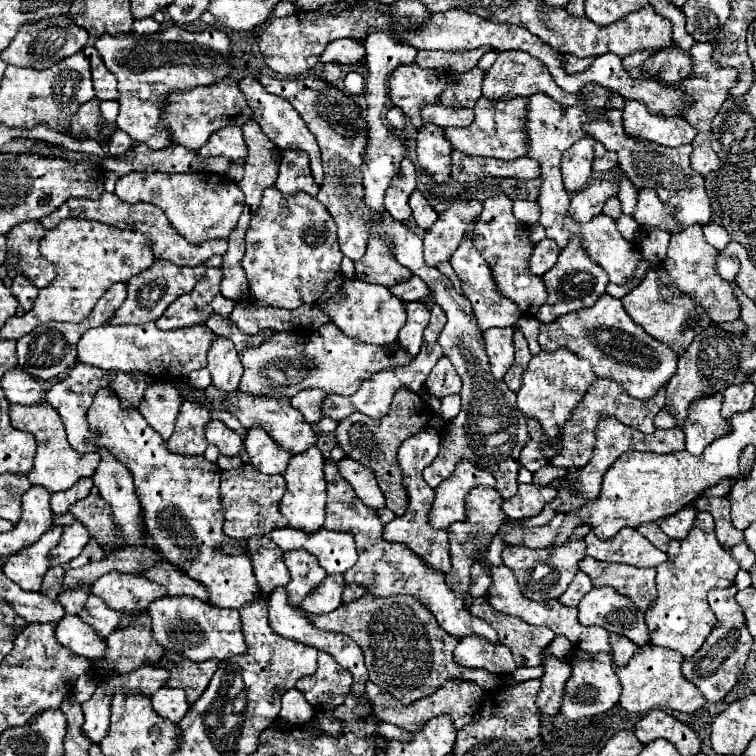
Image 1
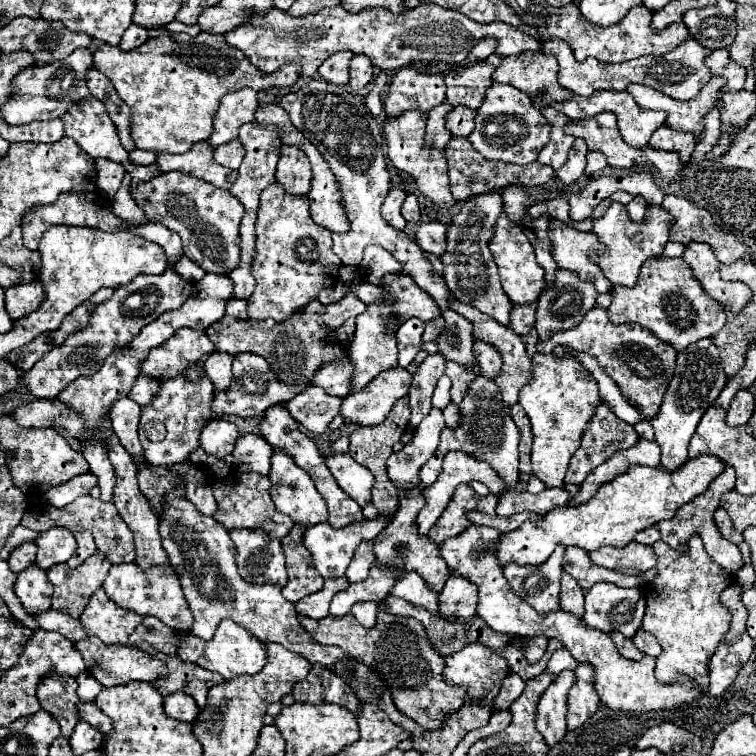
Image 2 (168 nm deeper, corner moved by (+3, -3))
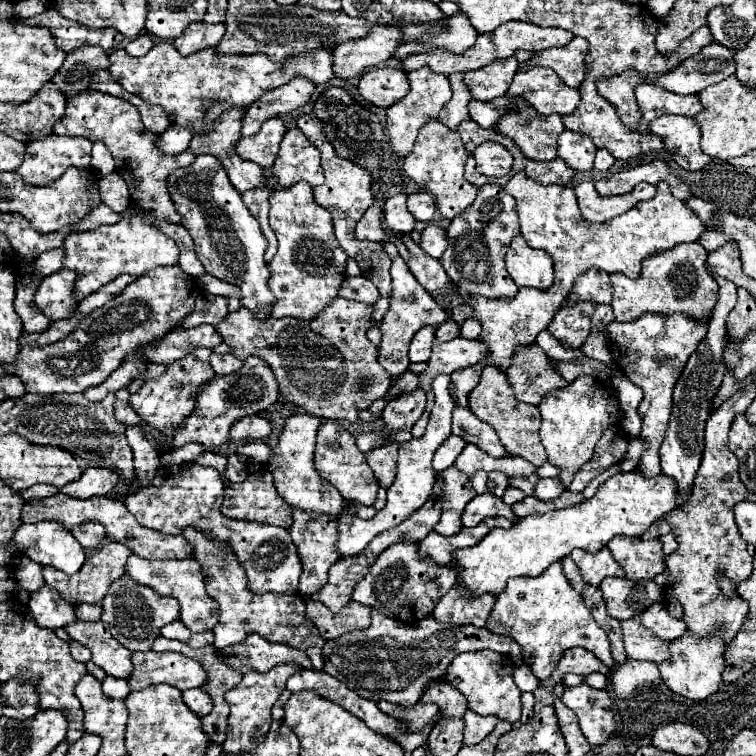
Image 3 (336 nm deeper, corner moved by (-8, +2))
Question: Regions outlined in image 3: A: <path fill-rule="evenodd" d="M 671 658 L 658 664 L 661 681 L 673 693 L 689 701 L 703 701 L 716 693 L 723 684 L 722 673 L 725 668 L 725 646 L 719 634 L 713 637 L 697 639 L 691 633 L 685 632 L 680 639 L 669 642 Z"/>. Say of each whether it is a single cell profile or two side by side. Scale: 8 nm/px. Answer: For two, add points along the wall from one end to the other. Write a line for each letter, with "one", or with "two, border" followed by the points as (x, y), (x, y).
A: one

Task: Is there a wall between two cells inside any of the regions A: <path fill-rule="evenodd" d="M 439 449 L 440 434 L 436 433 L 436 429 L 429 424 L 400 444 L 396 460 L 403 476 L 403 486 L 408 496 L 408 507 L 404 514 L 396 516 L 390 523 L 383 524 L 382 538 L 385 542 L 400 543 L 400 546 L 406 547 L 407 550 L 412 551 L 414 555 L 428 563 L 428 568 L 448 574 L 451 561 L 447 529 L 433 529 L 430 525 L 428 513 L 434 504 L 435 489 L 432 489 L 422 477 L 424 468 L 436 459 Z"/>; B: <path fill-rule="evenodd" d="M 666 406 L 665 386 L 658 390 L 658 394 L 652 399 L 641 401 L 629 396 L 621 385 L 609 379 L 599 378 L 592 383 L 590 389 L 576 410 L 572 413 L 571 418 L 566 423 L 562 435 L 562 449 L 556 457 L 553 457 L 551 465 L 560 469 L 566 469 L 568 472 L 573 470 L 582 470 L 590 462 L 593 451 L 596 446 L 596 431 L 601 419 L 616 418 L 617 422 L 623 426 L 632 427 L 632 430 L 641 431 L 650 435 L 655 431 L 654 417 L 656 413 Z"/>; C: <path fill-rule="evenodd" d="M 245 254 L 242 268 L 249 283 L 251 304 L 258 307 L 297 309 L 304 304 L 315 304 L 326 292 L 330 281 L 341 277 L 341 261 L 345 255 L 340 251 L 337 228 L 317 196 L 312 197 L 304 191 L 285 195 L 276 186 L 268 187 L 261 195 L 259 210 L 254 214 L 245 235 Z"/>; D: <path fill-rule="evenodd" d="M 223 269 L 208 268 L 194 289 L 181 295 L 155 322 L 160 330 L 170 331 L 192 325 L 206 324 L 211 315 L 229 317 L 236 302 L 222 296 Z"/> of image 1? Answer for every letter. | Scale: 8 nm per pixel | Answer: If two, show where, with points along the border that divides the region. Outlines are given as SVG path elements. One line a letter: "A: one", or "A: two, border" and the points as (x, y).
A: one
B: one
C: one
D: one

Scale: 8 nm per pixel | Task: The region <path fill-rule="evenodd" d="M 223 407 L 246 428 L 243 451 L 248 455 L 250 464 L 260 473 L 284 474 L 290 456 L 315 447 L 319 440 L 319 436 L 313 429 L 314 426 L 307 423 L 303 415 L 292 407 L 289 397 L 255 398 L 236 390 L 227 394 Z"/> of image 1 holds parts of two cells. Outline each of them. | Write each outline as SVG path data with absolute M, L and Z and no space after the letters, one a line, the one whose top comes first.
M236 390L227 394L223 407L232 413L246 430L253 426L262 427L272 437L272 440L276 441L284 451L288 451L291 456L307 451L310 447L315 447L319 440L319 436L313 429L314 426L307 423L303 415L292 407L289 397L282 397L281 399L255 398Z
M260 426L250 427L243 438L243 451L249 462L260 473L284 474L290 456Z

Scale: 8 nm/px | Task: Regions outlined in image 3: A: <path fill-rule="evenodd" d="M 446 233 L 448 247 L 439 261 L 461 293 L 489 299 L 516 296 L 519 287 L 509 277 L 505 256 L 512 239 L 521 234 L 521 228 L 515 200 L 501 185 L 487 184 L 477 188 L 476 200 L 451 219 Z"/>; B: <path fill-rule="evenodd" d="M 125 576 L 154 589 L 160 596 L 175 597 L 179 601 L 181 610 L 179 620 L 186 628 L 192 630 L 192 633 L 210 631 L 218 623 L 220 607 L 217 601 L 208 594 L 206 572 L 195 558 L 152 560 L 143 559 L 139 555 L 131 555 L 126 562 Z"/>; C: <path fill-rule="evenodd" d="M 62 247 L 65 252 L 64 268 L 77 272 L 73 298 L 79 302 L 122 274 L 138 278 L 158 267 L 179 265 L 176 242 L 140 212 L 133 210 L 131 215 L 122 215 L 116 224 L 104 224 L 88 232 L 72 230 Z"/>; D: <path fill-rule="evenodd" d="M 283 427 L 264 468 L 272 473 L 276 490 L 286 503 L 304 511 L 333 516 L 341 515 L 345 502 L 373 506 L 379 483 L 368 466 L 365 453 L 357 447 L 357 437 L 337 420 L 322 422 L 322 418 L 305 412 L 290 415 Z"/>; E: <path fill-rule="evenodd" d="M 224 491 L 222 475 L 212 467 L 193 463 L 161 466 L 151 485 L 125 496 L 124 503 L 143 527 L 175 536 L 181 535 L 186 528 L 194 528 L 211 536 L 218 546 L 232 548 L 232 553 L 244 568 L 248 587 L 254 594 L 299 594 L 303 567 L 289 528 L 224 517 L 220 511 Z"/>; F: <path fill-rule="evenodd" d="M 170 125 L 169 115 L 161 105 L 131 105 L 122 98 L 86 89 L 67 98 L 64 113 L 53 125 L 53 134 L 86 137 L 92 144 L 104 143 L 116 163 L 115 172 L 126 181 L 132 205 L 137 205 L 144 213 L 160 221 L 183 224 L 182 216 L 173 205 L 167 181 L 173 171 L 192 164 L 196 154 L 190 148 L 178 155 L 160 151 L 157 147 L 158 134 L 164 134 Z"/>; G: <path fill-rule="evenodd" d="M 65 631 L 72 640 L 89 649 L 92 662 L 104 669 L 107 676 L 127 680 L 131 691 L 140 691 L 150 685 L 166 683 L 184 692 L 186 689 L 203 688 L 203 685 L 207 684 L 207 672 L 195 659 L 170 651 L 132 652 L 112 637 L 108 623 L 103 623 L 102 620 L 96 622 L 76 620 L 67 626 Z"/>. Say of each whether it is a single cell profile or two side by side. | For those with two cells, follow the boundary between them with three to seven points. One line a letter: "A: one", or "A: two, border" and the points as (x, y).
A: one
B: one
C: one
D: two, border (323, 422), (316, 432), (312, 458), (314, 468), (345, 501)
E: one
F: two, border (133, 106), (137, 109), (140, 119), (147, 129), (157, 134)
G: two, border (133, 652), (131, 655), (132, 671), (127, 680)

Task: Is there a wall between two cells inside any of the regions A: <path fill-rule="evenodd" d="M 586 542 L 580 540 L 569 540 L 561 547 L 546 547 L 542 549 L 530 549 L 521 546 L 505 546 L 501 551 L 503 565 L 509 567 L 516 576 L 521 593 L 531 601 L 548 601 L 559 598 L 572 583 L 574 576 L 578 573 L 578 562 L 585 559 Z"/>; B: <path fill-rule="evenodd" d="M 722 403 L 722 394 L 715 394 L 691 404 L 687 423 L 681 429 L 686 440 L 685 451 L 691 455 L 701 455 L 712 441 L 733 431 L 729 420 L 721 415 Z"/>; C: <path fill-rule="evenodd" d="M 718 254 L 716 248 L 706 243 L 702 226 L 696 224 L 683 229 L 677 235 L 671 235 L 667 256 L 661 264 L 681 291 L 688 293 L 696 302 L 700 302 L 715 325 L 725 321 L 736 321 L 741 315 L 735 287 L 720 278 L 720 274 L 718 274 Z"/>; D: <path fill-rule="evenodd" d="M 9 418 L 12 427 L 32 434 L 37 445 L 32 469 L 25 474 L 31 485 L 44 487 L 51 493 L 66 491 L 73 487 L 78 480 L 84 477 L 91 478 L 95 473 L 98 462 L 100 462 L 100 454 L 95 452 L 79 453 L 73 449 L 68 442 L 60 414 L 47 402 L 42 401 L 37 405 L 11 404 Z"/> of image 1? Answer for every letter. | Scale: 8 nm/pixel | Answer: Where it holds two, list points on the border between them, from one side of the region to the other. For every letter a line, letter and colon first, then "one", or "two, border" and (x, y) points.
A: one
B: one
C: one
D: one

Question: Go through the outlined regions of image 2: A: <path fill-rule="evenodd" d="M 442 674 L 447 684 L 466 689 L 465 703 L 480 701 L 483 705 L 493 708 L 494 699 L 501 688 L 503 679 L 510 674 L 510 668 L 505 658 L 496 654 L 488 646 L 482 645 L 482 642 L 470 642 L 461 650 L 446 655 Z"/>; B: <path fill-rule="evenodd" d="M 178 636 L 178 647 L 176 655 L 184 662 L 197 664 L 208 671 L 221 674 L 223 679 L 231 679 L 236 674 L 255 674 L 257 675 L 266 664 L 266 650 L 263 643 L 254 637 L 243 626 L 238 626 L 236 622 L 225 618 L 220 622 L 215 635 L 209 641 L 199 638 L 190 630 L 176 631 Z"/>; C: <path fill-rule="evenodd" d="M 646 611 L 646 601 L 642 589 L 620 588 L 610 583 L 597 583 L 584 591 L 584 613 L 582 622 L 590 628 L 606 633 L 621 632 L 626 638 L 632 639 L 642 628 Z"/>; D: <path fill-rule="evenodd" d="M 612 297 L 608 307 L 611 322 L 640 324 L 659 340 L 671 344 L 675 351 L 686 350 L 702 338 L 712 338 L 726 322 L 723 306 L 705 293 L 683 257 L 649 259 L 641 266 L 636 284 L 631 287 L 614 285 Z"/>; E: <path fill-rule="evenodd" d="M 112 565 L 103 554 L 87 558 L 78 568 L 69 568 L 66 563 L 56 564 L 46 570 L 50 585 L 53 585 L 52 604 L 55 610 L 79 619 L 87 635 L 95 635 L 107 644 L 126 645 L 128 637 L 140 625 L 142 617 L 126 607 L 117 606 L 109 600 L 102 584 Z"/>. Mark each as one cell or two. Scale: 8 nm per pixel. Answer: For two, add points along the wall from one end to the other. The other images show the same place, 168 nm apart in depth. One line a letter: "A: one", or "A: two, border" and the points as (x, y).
A: one
B: one
C: one
D: one
E: two, border (102, 587), (88, 599), (80, 616), (77, 618)

